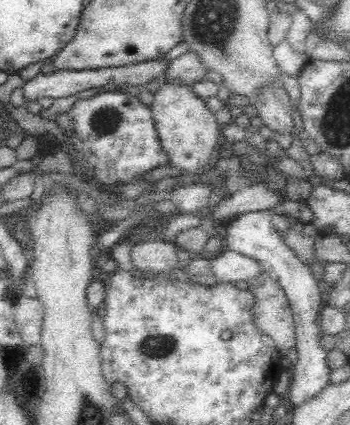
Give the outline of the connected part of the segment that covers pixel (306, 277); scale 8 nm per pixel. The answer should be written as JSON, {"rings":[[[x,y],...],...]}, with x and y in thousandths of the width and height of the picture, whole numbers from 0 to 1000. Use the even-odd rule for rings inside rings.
{"rings":[[[817,466],[783,489],[697,501],[669,520],[657,520],[651,548],[640,558],[640,579],[697,605],[731,609],[751,638],[786,654],[786,664],[817,692],[817,706],[823,706],[823,720],[829,720],[846,762],[851,847],[840,864],[831,904],[811,936],[826,958],[846,960],[857,958],[863,948],[880,948],[886,939],[897,939],[900,929],[909,929],[931,911],[946,871],[929,852],[934,828],[923,824],[914,807],[920,784],[906,758],[917,732],[917,661],[897,656],[889,631],[851,607],[851,598],[817,576],[809,558],[780,536],[774,520],[780,506],[789,504],[863,527],[891,520],[891,501],[886,501],[880,485],[863,475]]]}

